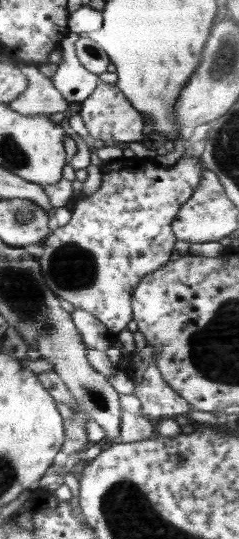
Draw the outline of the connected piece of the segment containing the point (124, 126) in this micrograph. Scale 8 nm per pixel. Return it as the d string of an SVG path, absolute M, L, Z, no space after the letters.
M100 81L96 89L87 100L79 106L78 112L82 116L89 136L93 139L115 140L115 142L137 142L143 138L143 115L137 108L121 94L121 89L116 84L106 84Z

